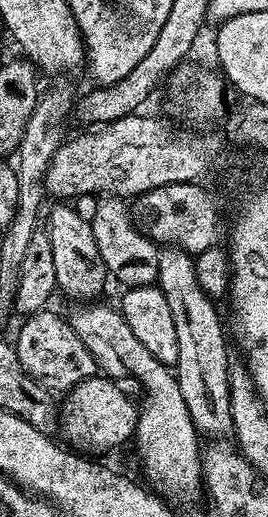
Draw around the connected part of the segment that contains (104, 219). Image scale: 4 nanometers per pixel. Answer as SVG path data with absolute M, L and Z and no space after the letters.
M103 196L96 202L99 203L96 204L95 211L89 214L89 221L108 275L128 289L154 285L159 277L158 245L140 233L132 211L124 199Z

